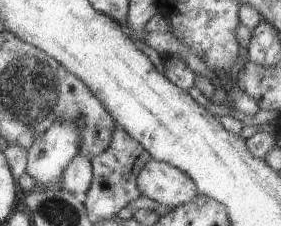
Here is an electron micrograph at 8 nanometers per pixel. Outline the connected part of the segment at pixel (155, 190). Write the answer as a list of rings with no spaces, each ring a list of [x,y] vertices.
[[[149,160],[136,176],[139,193],[168,207],[191,203],[200,195],[193,179],[169,163]]]

